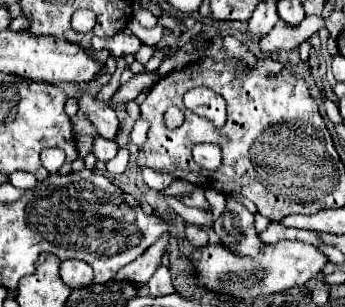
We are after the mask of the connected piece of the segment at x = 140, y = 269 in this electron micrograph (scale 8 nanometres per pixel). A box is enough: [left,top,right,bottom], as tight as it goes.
[114,235,168,289]

